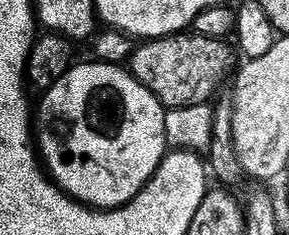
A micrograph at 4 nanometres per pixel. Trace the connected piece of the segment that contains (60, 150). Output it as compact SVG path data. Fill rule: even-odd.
M96 59L88 60L81 61L78 65L77 62L70 64L69 68L65 70L65 74L59 79L55 79L55 83L42 92L46 93L41 97L41 106L35 109L35 149L47 170L48 176L56 181L57 186L69 194L70 197L74 197L82 205L88 205L94 209L117 209L120 205L128 203L149 182L149 178L157 170L157 164L160 163L167 152L165 143L166 108L161 104L158 97L151 95L151 91L147 91L147 87L143 87L143 83L139 83L134 79L128 68L111 62Z

